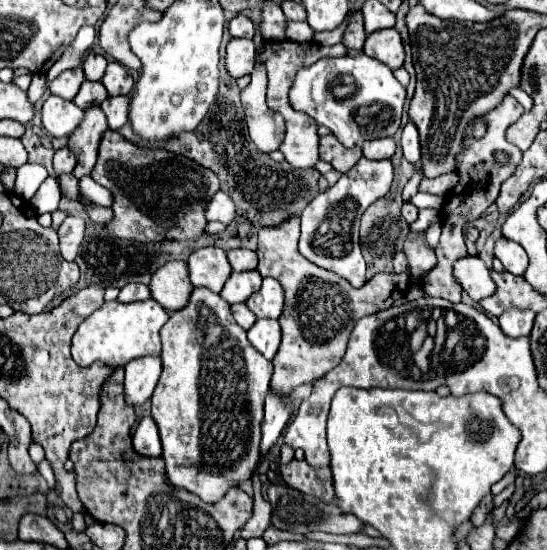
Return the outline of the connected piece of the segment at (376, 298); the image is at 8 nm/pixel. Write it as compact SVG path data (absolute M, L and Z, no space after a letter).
M290 216L276 228L260 228L258 232L258 266L260 276L276 278L284 288L284 312L280 316L282 342L274 356L274 374L270 390L288 398L300 384L312 384L332 370L344 356L348 336L354 322L392 306L392 294L408 286L408 274L378 272L362 288L352 288L342 276L322 270L298 252L300 216Z

